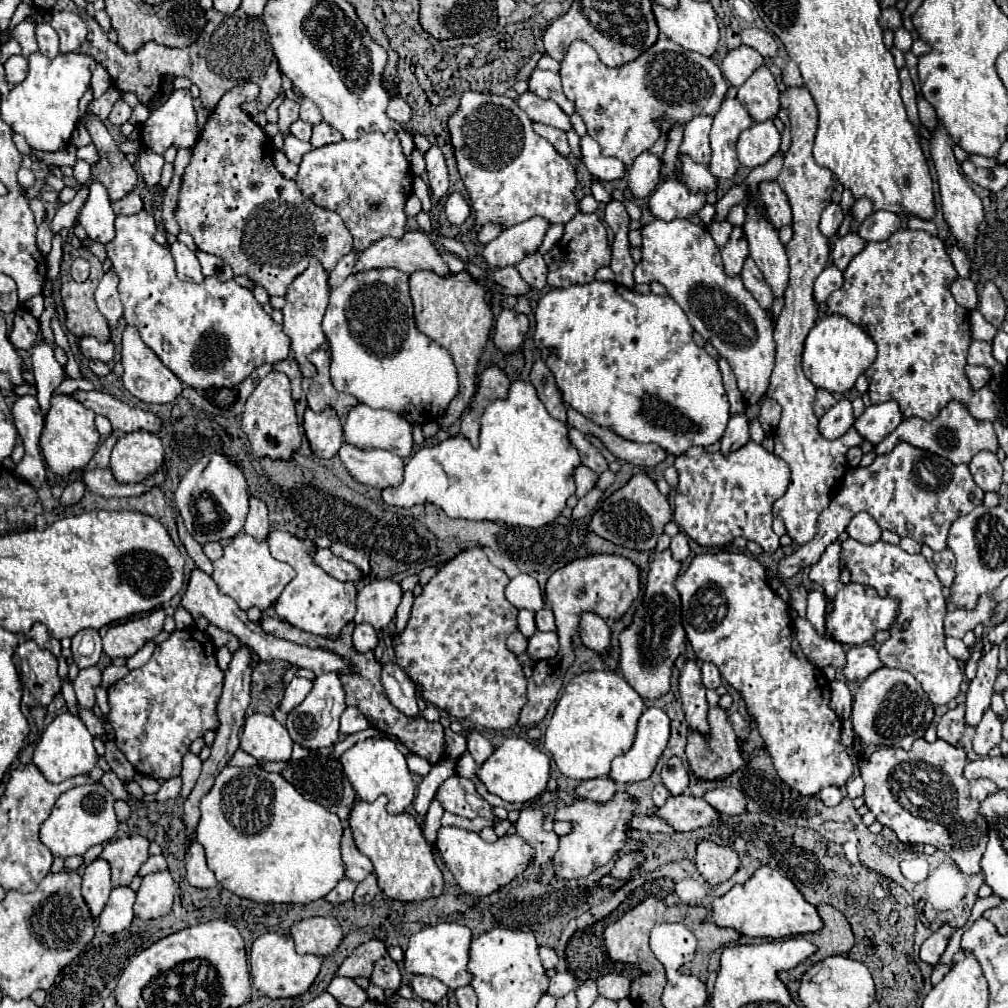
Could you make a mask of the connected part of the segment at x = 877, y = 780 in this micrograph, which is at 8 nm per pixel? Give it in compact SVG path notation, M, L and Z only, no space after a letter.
M918 739L914 741L910 751L904 751L900 747L878 749L870 757L858 761L860 777L864 779L866 785L864 801L868 809L874 813L878 823L890 827L898 835L898 839L906 845L930 843L936 849L948 853L962 873L980 873L980 857L986 849L986 821L978 817L978 805L982 803L982 797L986 797L986 793L994 793L994 789L998 787L986 779L968 781L962 775L964 765L966 751L960 745L950 745L942 739L936 739L934 743Z

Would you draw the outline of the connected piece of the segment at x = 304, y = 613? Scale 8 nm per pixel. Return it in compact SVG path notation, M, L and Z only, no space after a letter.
M272 531L268 535L268 545L274 559L288 563L296 571L296 577L286 585L286 589L274 603L274 611L278 613L278 617L306 633L322 637L338 635L340 629L356 613L356 585L352 581L338 581L332 575L328 575L324 569L314 565L312 561L314 545L310 539L298 539L290 533Z

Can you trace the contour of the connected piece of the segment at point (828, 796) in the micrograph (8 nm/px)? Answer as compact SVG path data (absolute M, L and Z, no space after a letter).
M822 787L818 795L820 795L820 799L822 799L826 805L830 805L830 807L834 807L834 805L838 805L838 803L842 801L842 793L840 793L838 787Z

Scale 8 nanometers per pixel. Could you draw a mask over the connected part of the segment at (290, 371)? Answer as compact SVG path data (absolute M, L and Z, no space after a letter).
M288 357L280 363L274 365L276 371L288 375L290 383L292 383L292 399L294 401L302 401L304 399L304 391L302 391L302 375L300 375L300 369L298 369L298 363L294 361L294 357Z

